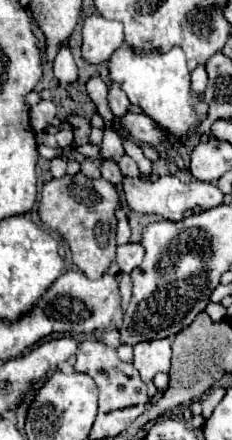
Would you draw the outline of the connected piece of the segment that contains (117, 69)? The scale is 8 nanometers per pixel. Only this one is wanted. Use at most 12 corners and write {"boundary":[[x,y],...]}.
{"boundary":[[124,43],[108,69],[130,103],[186,145],[204,95],[180,47]]}

